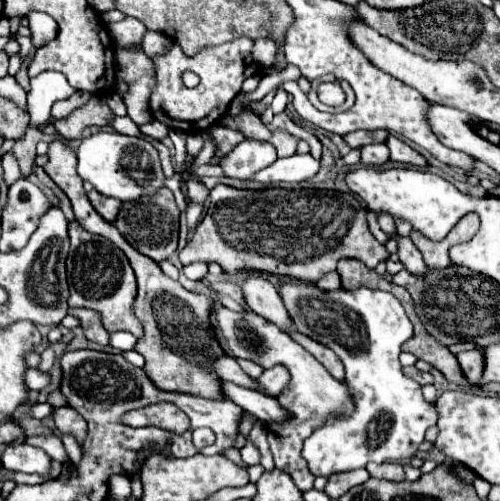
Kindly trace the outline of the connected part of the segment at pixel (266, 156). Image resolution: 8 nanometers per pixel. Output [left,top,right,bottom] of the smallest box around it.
[222,139,278,179]

